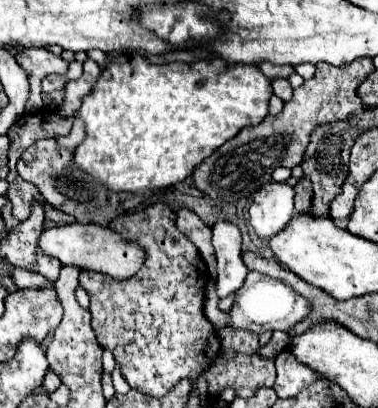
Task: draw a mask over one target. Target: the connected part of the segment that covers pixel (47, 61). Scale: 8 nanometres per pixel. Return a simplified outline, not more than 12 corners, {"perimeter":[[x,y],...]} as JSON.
{"perimeter":[[45,47],[21,49],[17,61],[29,73],[25,111],[37,111],[41,79],[65,75],[69,63]]}

